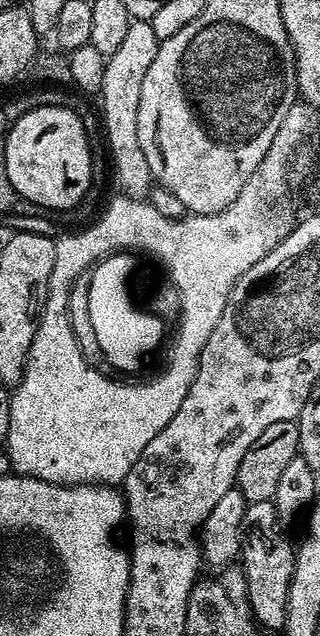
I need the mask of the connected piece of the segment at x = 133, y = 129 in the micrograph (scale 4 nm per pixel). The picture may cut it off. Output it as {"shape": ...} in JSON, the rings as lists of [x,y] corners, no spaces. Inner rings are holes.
{"shape":[[[133,20],[118,51],[107,58],[103,87],[99,92],[102,98],[104,129],[108,139],[106,147],[110,154],[110,163],[113,168],[116,166],[116,179],[120,182],[119,190],[133,197],[147,196],[154,186],[150,165],[146,165],[146,153],[142,153],[142,145],[138,140],[137,115],[143,78],[146,77],[146,70],[154,61],[158,47],[159,40],[154,35],[151,22]]]}

